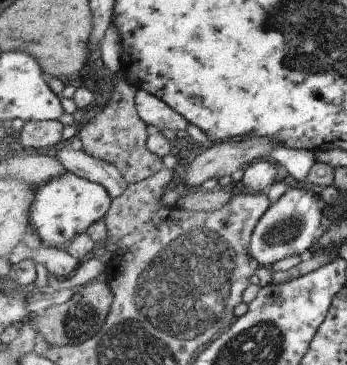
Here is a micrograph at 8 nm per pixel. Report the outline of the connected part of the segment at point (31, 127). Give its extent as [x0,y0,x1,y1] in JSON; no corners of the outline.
[20,121,63,148]

